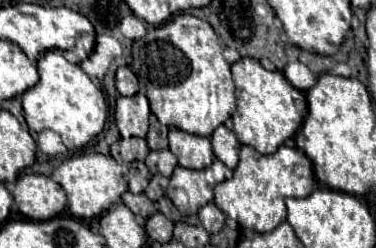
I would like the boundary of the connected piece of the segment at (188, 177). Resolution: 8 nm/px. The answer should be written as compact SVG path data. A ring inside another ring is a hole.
M219 159L211 163L211 167L193 171L185 167L175 167L167 197L183 215L195 215L203 205L213 201L213 189L217 183L231 177L231 169L227 169Z

